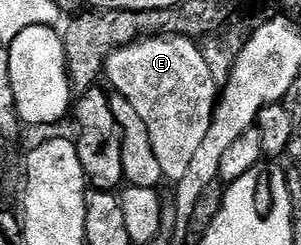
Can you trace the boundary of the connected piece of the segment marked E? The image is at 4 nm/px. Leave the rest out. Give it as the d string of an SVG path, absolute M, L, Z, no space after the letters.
M147 37L122 49L116 49L105 61L104 76L113 84L112 92L127 99L139 119L147 123L147 135L151 135L151 147L155 151L156 168L161 169L169 183L183 179L207 127L211 127L213 111L217 107L219 86L211 79L211 67L207 63L202 46L191 37Z

